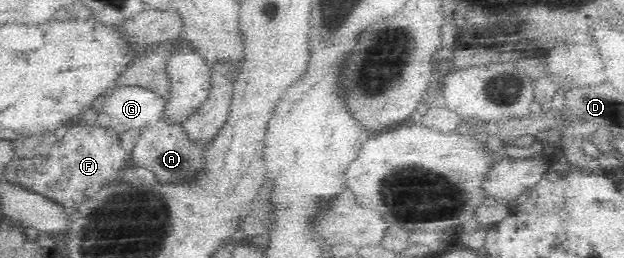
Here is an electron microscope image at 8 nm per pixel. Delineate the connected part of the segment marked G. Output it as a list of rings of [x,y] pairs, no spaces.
[[[118,87],[100,108],[104,121],[112,121],[120,134],[139,132],[162,119],[164,99],[142,87]]]

